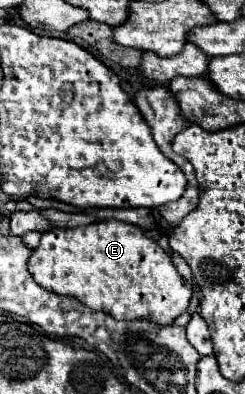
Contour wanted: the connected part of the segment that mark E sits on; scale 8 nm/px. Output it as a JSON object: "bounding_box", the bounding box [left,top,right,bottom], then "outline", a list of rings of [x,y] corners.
{"bounding_box":[29,220,193,326],"outline":[[[119,220],[43,234],[29,258],[29,272],[41,288],[73,296],[93,310],[109,312],[115,320],[149,320],[167,326],[187,310],[193,296],[191,284],[181,278],[167,252],[137,226]]]}

